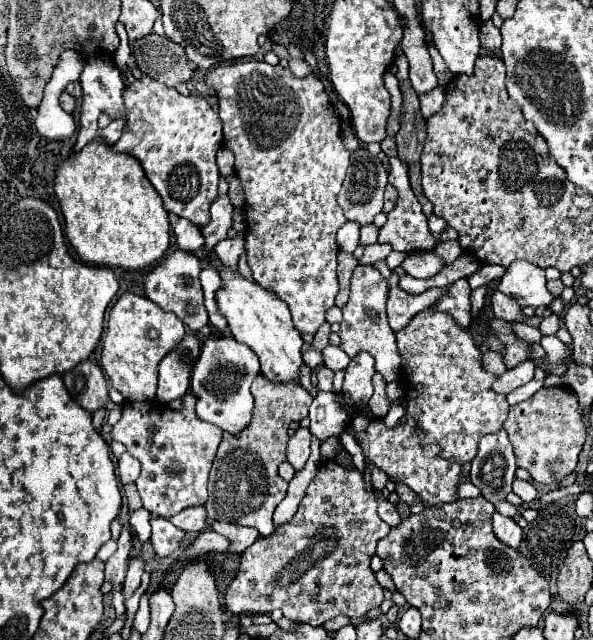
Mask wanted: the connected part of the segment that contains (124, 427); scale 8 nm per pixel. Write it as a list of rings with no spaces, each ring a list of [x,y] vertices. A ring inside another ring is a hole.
[[[194,394],[184,396],[182,412],[154,402],[128,402],[122,406],[122,418],[112,428],[112,440],[122,442],[128,454],[140,460],[142,472],[136,480],[144,508],[152,516],[170,518],[188,506],[202,506],[208,498],[206,484],[212,460],[216,456],[222,430],[200,422],[194,414]]]

